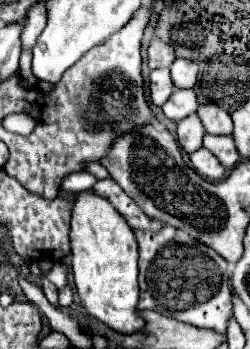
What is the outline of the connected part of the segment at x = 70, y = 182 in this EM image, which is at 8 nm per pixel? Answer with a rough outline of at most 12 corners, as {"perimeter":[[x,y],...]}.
{"perimeter":[[87,172],[63,178],[61,190],[77,194],[91,188],[97,178]]}

